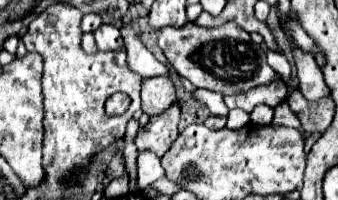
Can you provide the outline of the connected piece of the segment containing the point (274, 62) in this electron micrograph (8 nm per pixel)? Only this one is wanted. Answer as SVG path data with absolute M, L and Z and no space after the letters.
M270 51L270 53L268 53L268 65L270 65L276 73L280 73L280 75L284 77L284 83L286 83L286 85L290 85L290 63L286 61L286 57L284 57L282 51Z

